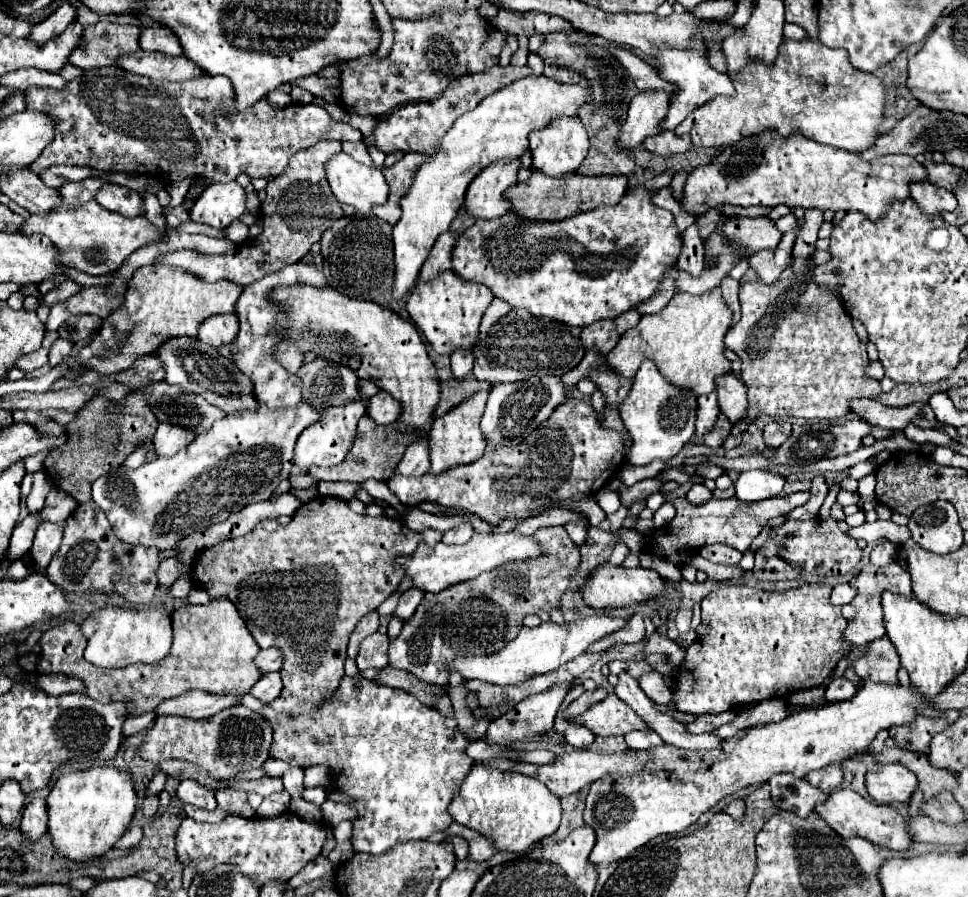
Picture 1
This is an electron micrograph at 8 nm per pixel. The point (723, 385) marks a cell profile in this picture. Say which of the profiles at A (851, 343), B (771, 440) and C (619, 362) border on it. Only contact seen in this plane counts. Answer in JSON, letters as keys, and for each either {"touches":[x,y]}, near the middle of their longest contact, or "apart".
{"A":{"touches":[747,401]},"B":"apart","C":{"touches":[719,376]}}

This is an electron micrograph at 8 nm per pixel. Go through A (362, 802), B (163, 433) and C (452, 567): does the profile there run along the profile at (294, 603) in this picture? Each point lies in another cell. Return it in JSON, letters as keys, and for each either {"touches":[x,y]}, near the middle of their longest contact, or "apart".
{"A":{"touches":[309,712]},"B":"apart","C":{"touches":[406,555]}}

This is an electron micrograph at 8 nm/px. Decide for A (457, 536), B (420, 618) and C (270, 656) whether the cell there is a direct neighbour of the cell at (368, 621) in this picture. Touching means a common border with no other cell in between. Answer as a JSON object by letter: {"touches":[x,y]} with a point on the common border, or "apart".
{"A":"apart","B":"apart","C":"apart"}

